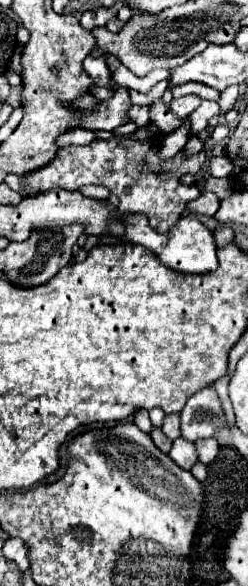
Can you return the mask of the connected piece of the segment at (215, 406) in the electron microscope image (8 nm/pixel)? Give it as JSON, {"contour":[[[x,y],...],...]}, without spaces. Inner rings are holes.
{"contour":[[[201,389],[189,397],[181,411],[181,437],[197,441],[213,437],[221,417],[221,401],[213,389]]]}

